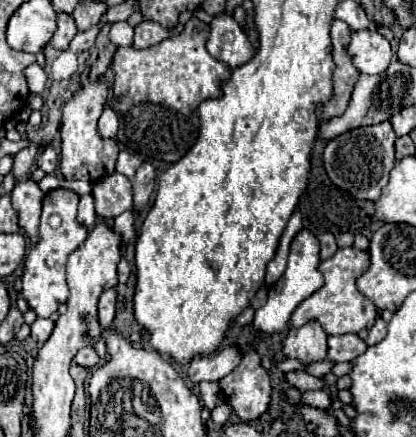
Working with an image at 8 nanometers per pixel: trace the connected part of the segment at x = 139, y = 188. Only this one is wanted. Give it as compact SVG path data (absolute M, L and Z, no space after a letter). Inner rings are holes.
M145 162L137 174L133 176L133 202L135 202L135 210L143 210L153 194L153 188L155 188L155 168Z

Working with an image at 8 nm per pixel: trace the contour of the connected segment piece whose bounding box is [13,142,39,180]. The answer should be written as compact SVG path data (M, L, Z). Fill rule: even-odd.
M31 142L27 148L23 148L23 150L15 156L13 174L15 174L15 178L17 178L17 180L21 180L21 178L25 178L25 176L27 176L27 172L31 170L33 160L35 160L35 156L37 156L37 152L39 152L39 144Z

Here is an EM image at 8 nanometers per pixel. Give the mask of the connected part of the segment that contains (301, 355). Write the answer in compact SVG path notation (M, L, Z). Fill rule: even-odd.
M311 320L311 324L291 328L285 334L281 342L281 352L289 358L301 360L303 364L321 362L327 358L327 334L315 320Z

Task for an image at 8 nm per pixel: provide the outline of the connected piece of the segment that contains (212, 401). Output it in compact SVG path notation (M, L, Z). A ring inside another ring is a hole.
M203 381L199 383L200 398L204 405L212 411L216 406L223 403L223 397L221 396L221 389L217 382Z

